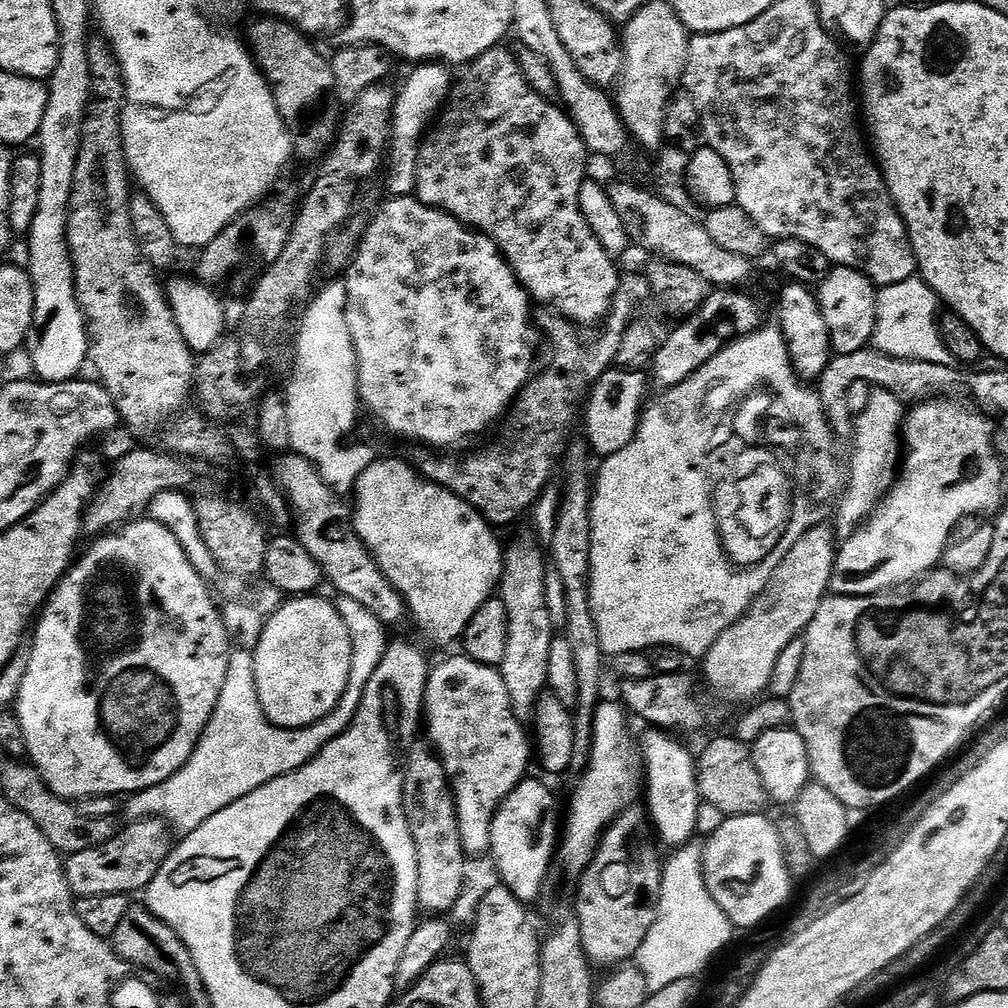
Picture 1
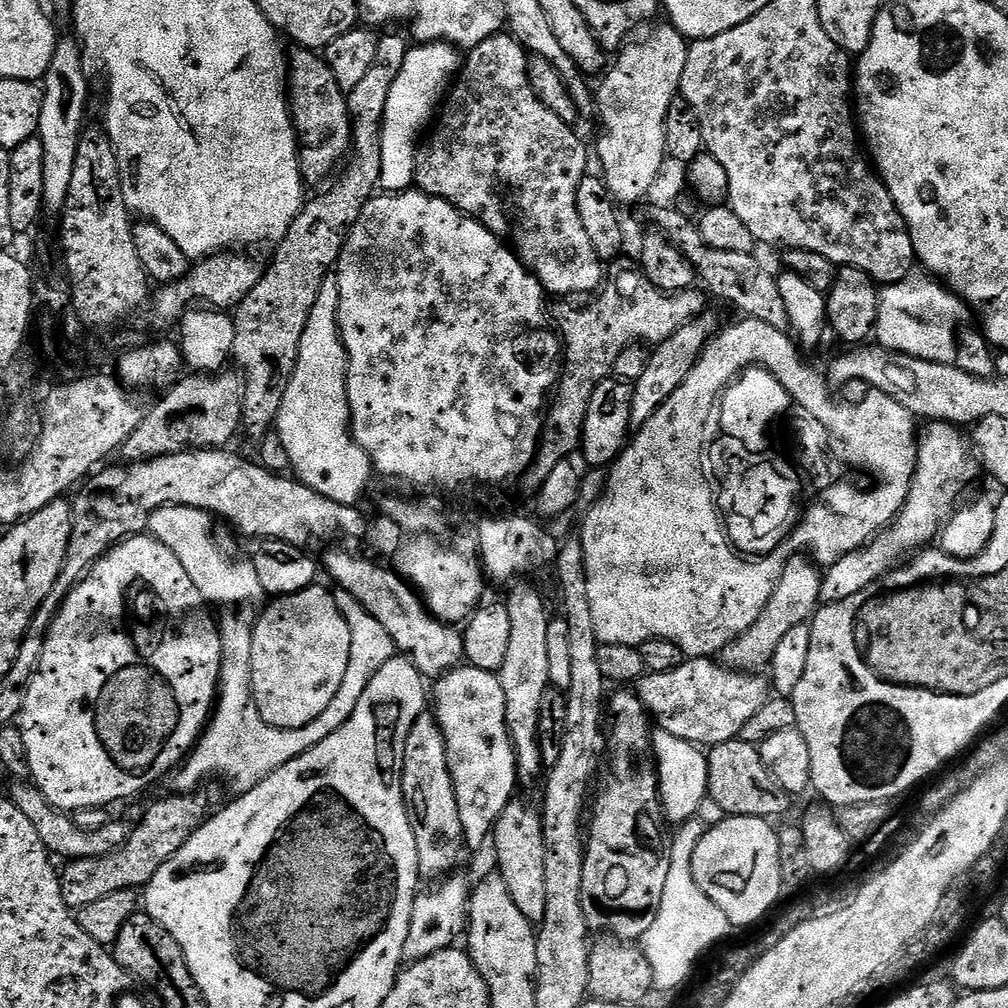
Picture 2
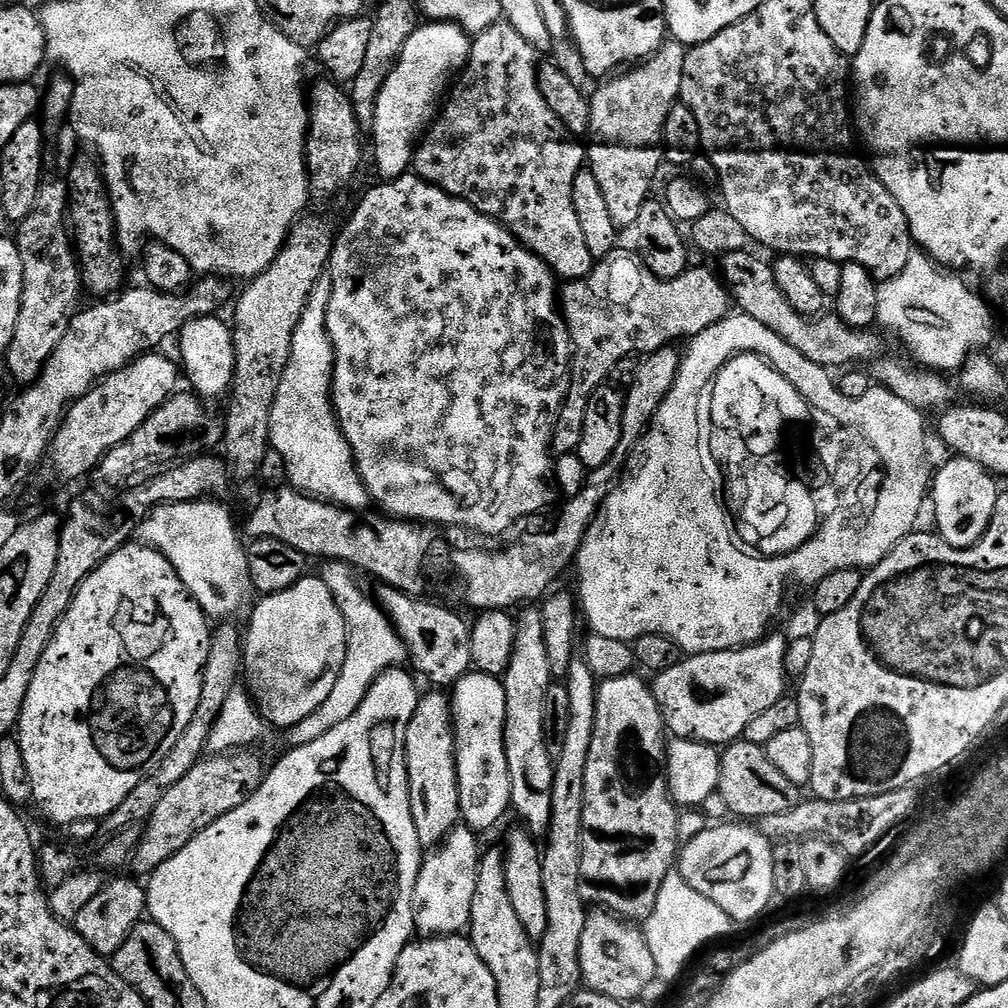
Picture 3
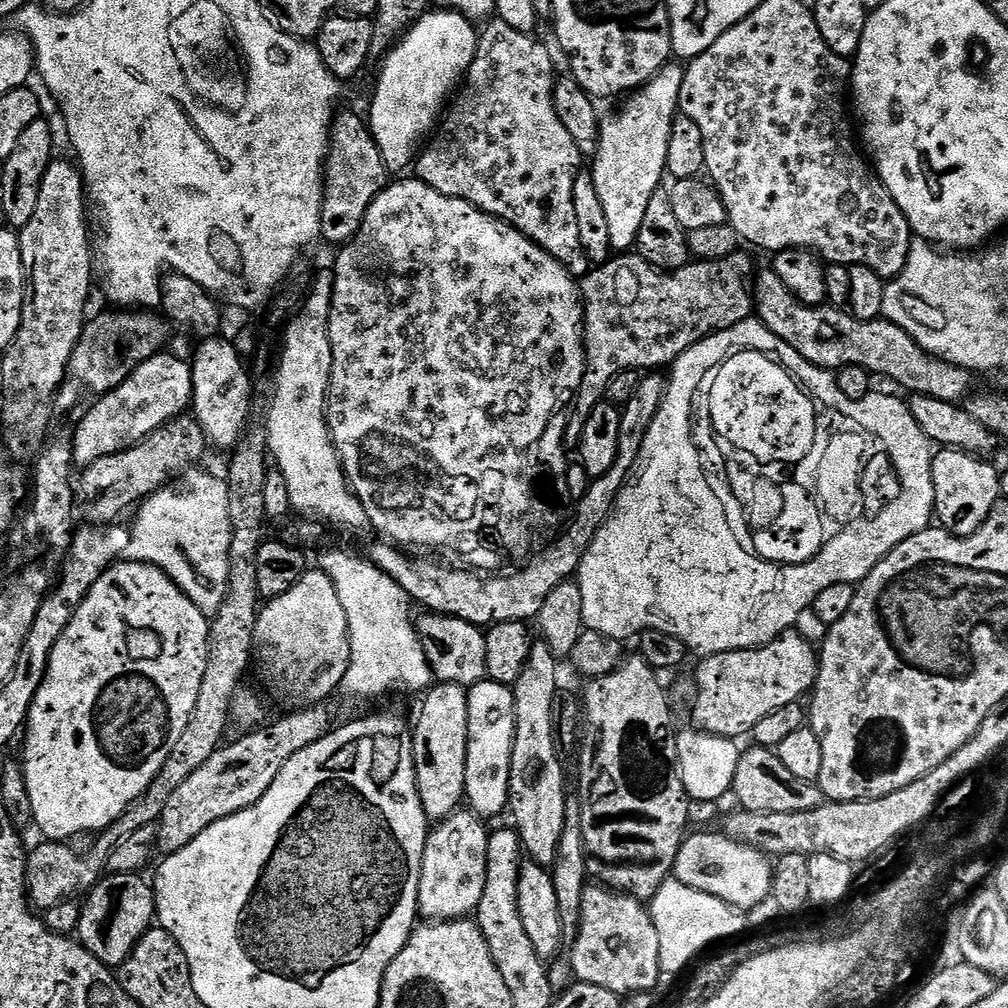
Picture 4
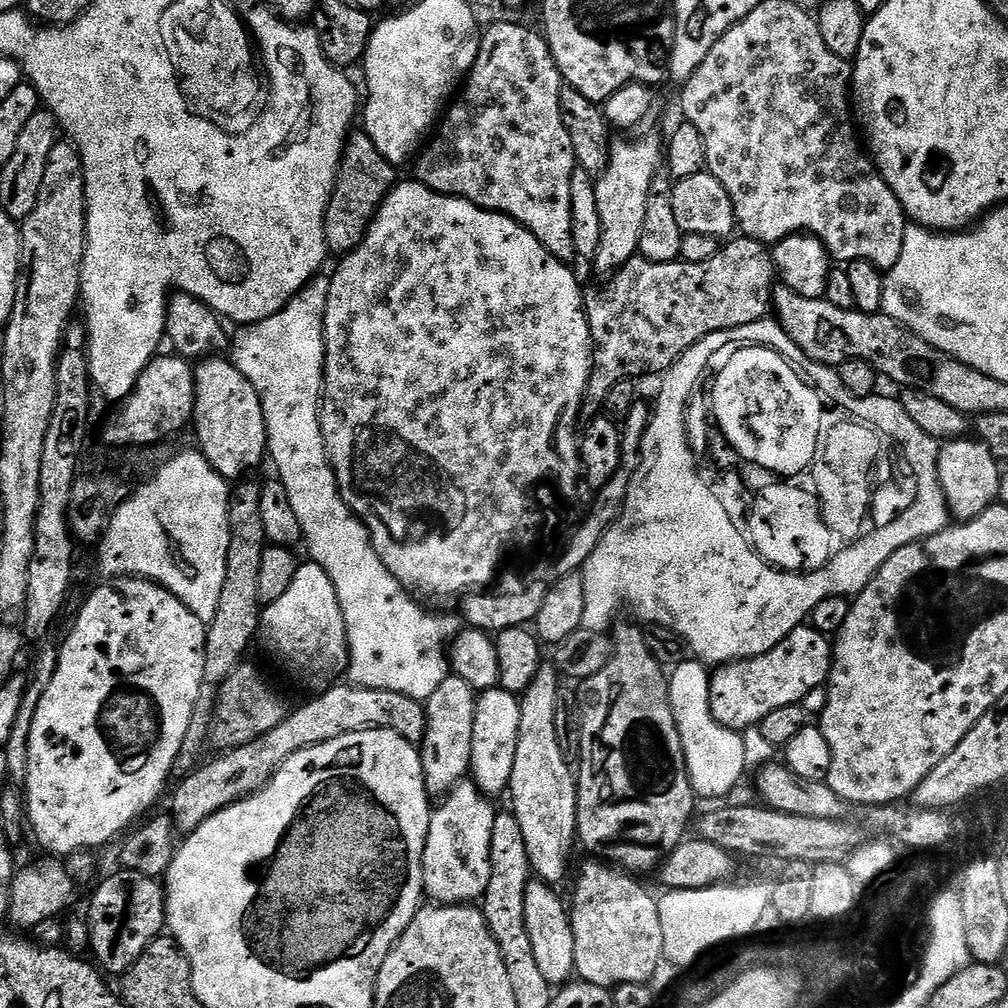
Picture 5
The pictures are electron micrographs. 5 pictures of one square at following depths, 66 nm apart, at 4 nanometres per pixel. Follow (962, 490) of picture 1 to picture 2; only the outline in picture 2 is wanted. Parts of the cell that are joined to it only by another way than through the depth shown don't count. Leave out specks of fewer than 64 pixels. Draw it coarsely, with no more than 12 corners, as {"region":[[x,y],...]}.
{"region":[[957,425],[918,436],[899,516],[823,573],[842,602],[931,545],[982,469]]}

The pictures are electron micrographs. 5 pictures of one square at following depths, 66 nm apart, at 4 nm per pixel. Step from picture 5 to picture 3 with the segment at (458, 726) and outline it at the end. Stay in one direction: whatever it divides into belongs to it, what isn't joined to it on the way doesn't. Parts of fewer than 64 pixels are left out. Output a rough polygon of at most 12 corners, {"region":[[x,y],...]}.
{"region":[[444,690],[406,726],[410,814],[421,849],[461,823],[456,731]]}

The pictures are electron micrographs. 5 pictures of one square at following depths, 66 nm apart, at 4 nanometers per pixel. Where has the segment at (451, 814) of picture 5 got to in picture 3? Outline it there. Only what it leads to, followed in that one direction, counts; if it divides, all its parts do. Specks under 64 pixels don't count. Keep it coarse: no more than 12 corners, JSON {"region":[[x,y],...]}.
{"region":[[457,826],[423,857],[414,929],[470,922],[481,837]]}

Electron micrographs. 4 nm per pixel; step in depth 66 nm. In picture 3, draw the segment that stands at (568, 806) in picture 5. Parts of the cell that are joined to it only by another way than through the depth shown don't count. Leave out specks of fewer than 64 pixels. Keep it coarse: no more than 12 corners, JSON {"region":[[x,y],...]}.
{"region":[[519,613],[504,672],[510,805],[540,838],[550,826],[542,614]]}

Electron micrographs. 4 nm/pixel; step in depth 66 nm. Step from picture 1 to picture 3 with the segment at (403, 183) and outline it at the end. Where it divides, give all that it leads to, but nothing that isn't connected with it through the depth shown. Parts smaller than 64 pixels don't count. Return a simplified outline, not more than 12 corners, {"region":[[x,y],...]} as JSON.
{"region":[[421,23],[378,94],[370,129],[385,181],[413,167],[469,33]]}

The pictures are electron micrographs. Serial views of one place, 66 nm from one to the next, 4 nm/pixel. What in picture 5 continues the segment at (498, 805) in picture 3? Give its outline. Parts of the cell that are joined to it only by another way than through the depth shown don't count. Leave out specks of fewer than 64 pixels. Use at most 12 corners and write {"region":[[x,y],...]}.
{"region":[[502,687],[474,710],[471,779],[489,798],[507,793],[520,702]]}

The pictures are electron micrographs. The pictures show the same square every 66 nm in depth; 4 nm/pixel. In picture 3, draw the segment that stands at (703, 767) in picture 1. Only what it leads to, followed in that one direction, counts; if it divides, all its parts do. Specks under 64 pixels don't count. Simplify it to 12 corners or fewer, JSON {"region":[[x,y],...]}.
{"region":[[739,739],[720,752],[729,813],[786,814],[801,789],[767,751]]}

